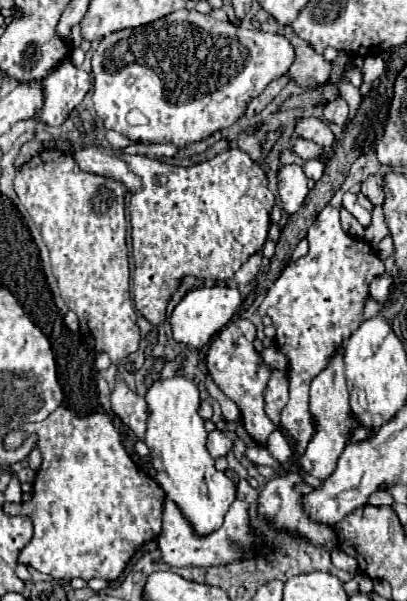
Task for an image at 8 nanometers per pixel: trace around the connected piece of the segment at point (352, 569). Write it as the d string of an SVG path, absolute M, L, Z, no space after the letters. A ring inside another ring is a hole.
M338 546L330 552L330 558L332 558L332 564L334 564L336 568L346 570L346 572L350 572L350 574L356 574L356 572L358 572L356 560L354 560L352 556L348 556L346 552L342 552Z

